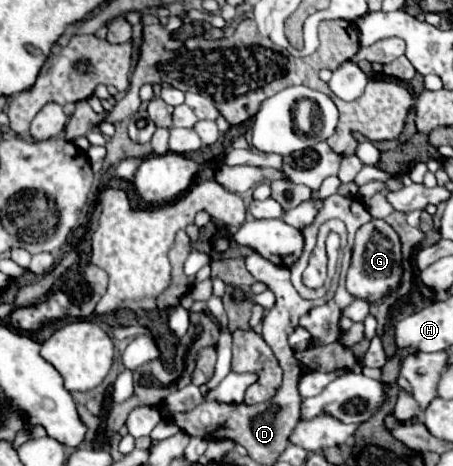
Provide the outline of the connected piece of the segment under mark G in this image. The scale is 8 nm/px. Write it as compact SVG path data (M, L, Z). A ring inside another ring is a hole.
M372 220L356 232L356 242L352 250L352 264L346 276L346 290L356 300L366 300L370 306L382 304L384 296L396 292L402 284L402 242L396 230L384 220Z

